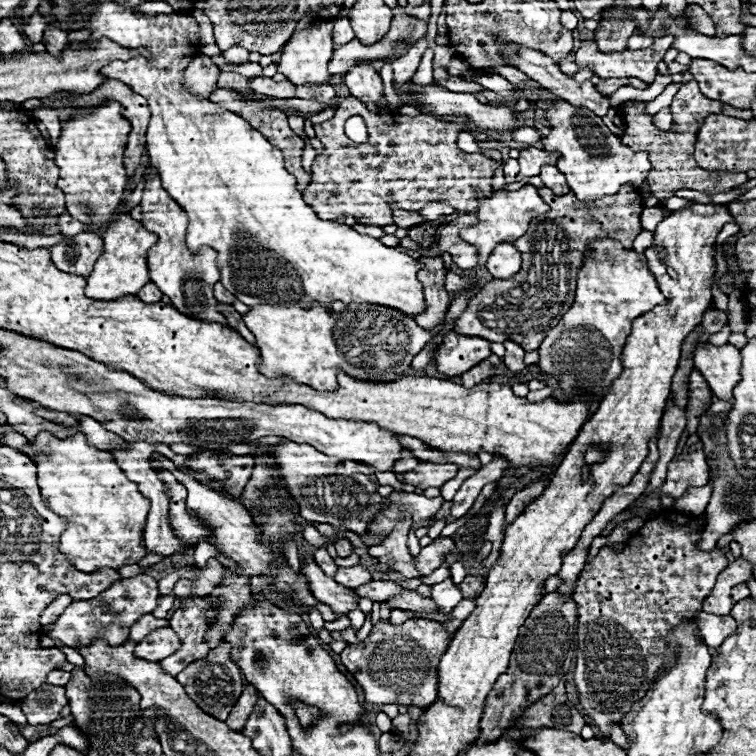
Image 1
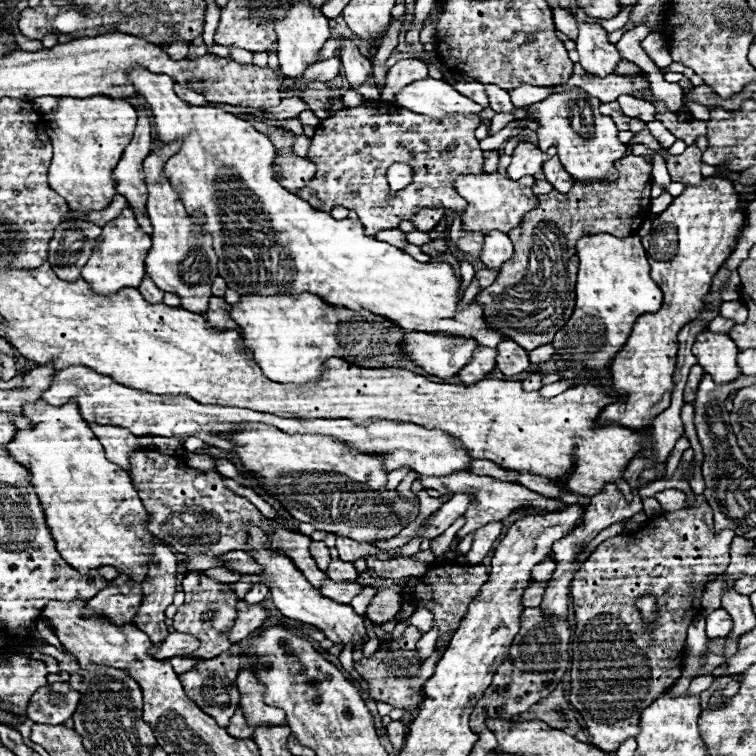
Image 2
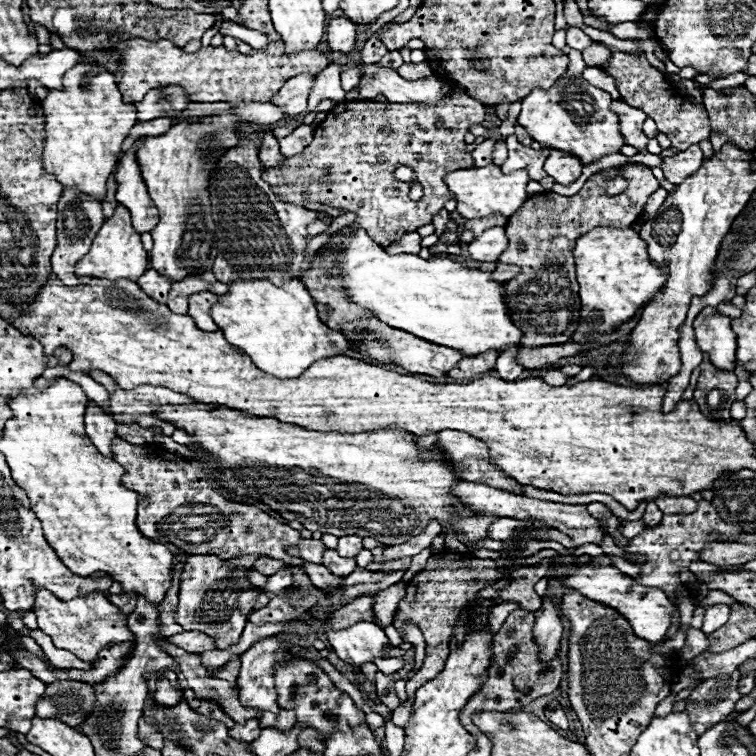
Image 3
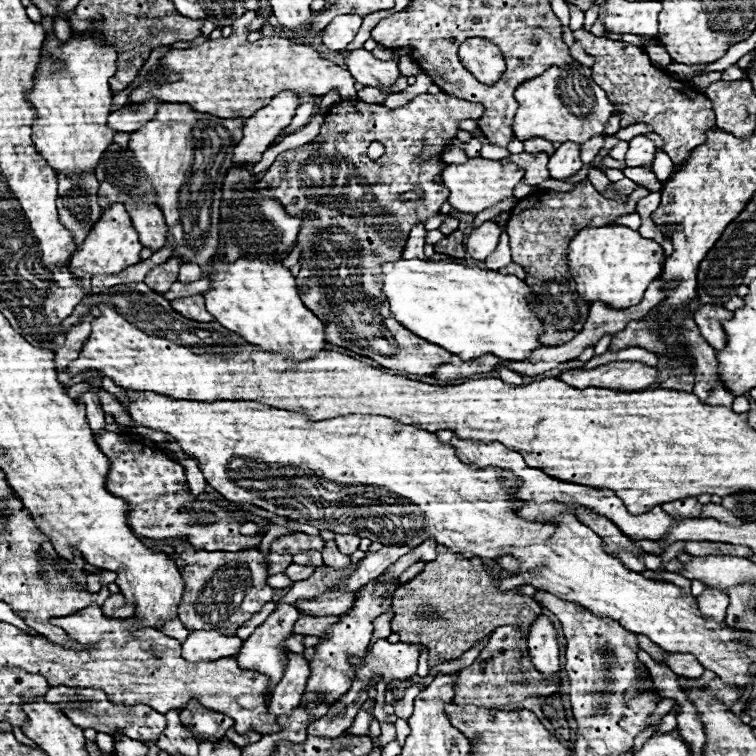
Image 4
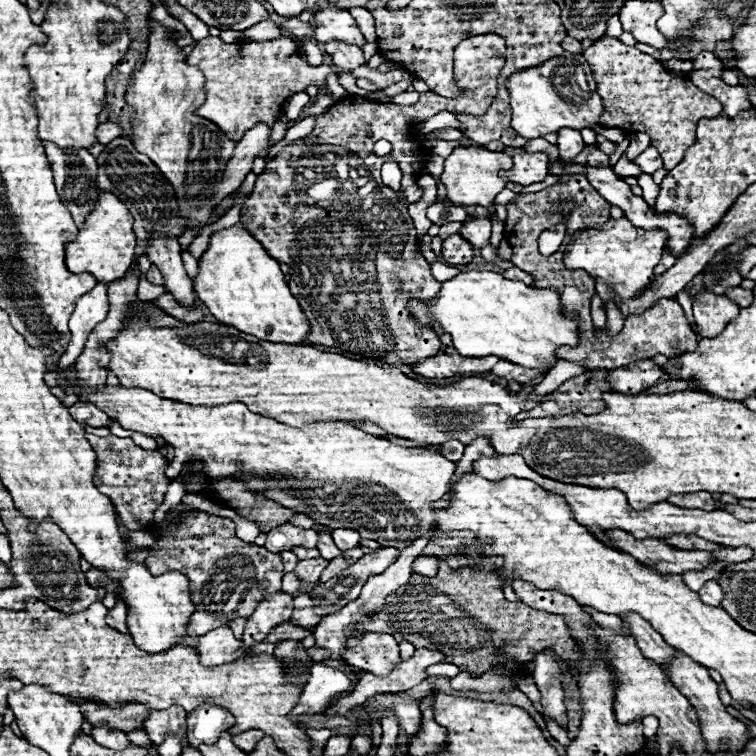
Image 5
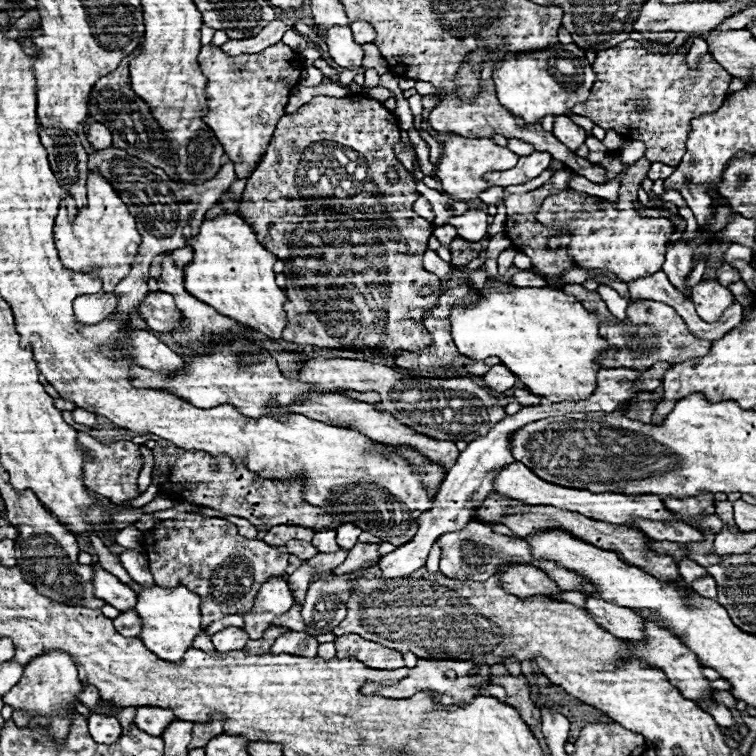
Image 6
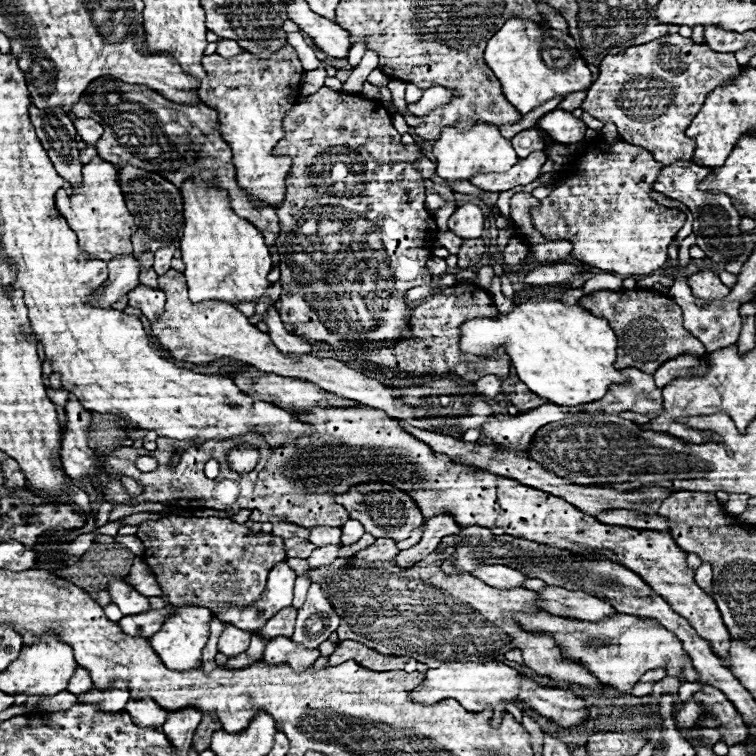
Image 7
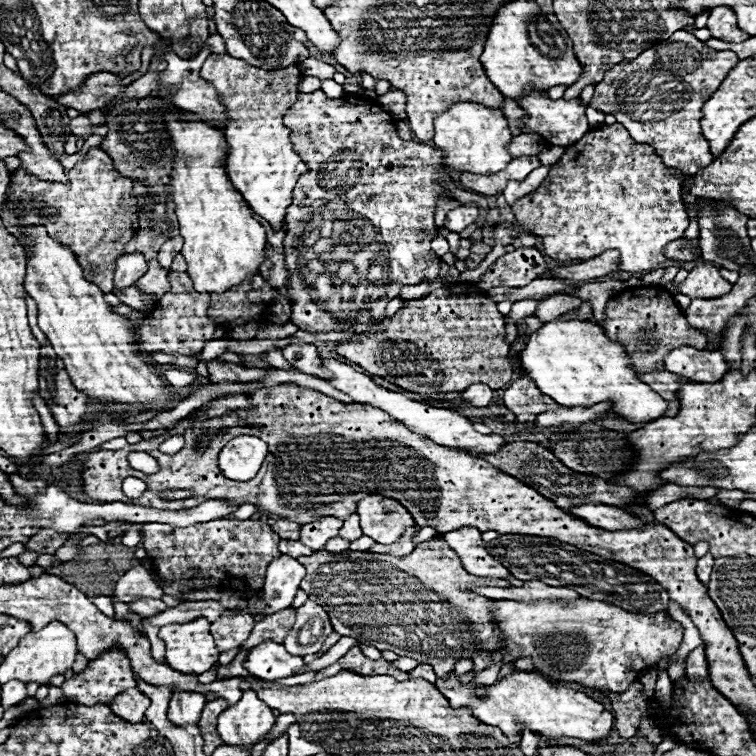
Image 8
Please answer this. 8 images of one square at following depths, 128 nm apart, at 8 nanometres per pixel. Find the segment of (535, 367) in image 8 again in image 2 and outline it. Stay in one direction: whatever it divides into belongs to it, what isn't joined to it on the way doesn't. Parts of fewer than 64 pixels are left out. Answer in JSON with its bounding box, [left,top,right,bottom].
[128,68,506,348]

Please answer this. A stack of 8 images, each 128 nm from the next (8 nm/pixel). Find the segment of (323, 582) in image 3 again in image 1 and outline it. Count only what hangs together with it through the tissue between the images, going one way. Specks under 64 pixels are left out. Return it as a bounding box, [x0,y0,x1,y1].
[354,580,404,602]

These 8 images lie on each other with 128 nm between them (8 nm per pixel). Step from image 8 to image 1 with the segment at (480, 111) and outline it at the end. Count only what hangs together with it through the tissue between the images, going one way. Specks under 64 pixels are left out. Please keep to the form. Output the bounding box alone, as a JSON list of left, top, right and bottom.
[460,184,548,266]

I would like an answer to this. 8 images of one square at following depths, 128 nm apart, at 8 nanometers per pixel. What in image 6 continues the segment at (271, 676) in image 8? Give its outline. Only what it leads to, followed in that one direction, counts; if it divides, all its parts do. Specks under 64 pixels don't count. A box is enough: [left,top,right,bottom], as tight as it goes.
[270,632,318,658]

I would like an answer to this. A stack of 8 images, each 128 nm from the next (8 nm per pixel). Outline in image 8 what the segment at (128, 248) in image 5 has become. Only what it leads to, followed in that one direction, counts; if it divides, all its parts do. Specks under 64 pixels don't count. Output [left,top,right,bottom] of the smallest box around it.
[2,146,138,292]

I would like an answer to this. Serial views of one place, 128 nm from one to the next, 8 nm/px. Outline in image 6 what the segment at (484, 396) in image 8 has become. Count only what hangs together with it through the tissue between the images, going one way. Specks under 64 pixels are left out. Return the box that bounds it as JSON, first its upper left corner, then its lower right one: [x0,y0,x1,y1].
[484,364,516,392]

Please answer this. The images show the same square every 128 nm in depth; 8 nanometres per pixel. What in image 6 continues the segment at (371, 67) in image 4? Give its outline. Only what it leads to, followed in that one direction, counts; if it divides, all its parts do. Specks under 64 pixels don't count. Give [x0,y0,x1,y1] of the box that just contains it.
[324,26,362,70]

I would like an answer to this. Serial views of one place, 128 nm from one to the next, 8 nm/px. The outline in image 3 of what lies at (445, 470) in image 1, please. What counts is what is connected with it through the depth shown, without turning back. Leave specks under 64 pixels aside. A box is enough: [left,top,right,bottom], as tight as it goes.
[452,482,606,546]

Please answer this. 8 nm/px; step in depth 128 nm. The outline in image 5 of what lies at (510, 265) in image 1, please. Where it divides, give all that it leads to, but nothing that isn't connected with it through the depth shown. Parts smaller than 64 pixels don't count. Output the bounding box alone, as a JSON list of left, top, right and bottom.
[460,216,492,248]

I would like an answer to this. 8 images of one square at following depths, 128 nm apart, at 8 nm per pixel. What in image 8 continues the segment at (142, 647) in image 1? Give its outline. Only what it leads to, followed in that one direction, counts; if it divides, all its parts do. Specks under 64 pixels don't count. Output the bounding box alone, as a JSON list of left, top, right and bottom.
[210,612,254,652]

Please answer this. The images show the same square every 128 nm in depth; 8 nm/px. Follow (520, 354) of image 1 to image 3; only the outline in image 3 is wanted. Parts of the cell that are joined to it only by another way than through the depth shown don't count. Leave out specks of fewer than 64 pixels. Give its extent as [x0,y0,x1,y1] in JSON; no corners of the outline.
[496,350,522,380]

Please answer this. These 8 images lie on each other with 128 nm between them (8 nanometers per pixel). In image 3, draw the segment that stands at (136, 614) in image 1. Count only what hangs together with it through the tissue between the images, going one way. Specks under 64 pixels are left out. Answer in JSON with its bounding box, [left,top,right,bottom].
[108,594,136,614]

